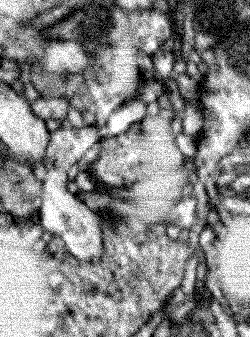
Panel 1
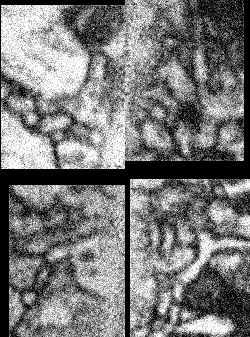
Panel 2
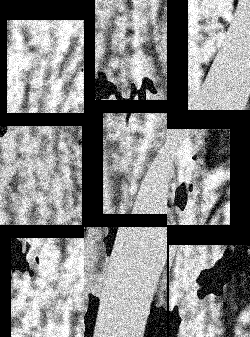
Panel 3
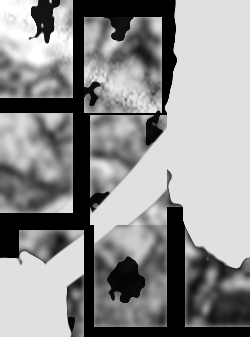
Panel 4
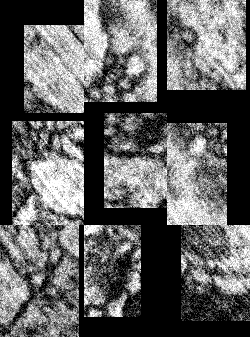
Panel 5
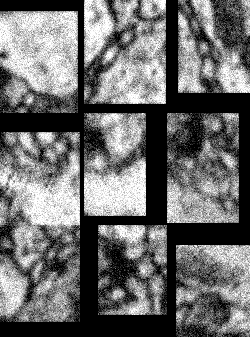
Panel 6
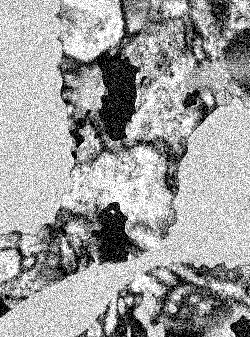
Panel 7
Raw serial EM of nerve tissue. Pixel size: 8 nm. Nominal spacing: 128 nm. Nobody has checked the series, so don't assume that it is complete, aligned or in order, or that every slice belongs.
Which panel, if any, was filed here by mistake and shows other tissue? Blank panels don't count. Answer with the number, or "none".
3

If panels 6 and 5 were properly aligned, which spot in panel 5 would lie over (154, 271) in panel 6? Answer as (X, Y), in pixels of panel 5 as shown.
(111, 274)

